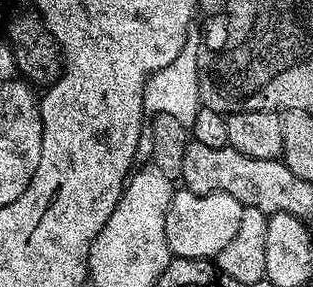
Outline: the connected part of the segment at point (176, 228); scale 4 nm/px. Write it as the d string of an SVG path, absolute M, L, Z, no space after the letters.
M181 188L174 193L171 204L167 208L167 216L165 217L165 231L167 232L167 244L169 252L173 258L196 258L198 260L216 259L219 252L223 252L223 248L227 248L227 244L231 244L231 240L235 240L235 232L239 232L239 222L243 220L243 212L245 207L241 205L239 200L235 200L235 196L230 194L192 194L191 191Z

